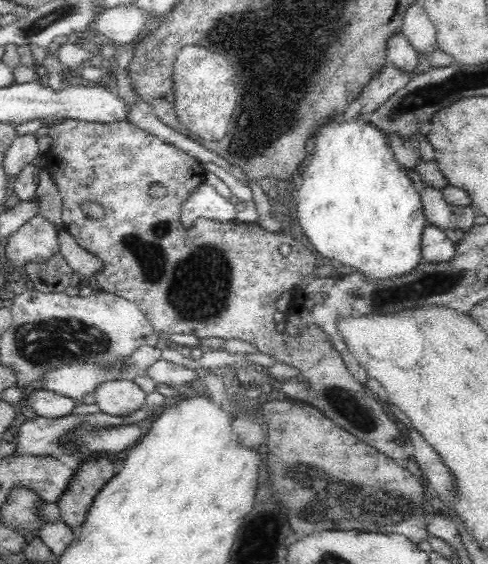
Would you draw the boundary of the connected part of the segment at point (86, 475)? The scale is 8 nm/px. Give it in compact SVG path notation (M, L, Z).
M107 458L89 460L75 472L67 491L57 502L62 521L75 533L85 522L95 496L113 476L113 464Z

